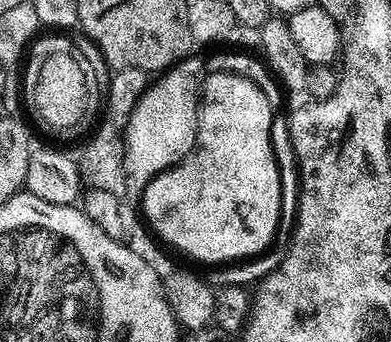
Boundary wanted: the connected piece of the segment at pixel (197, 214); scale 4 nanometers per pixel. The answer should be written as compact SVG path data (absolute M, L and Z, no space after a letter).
M211 73L201 82L198 136L193 152L156 174L147 183L140 202L141 216L167 246L175 245L198 261L238 261L241 257L254 257L269 247L282 213L282 173L270 142L274 117L276 111L264 99L260 87L240 75Z

